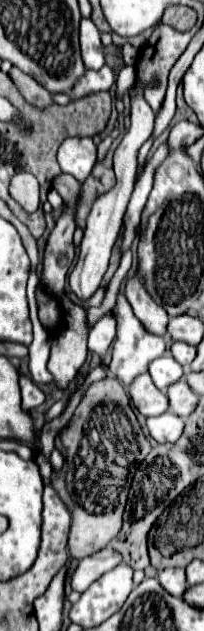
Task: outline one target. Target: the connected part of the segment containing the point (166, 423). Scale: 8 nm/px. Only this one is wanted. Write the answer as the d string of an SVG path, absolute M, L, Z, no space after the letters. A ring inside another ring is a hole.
M161 414L155 418L147 420L147 428L151 438L155 438L157 442L175 442L181 438L183 428L185 428L185 420L177 414Z

